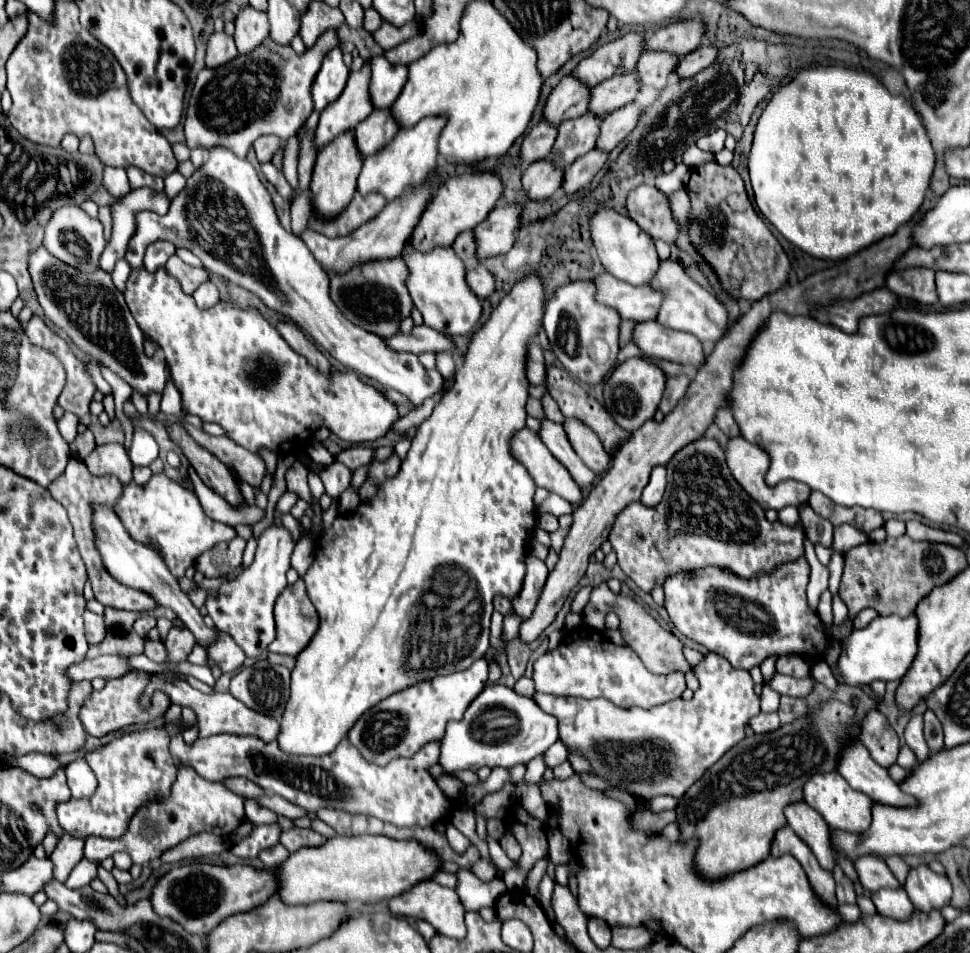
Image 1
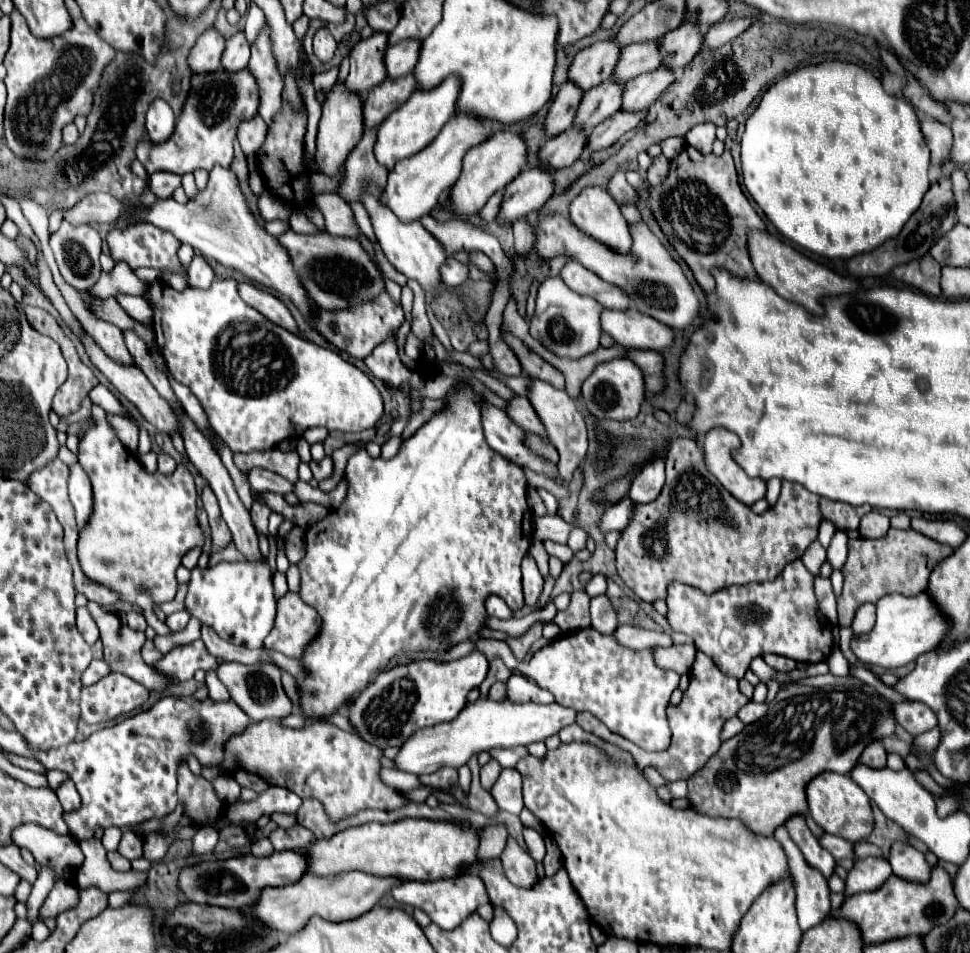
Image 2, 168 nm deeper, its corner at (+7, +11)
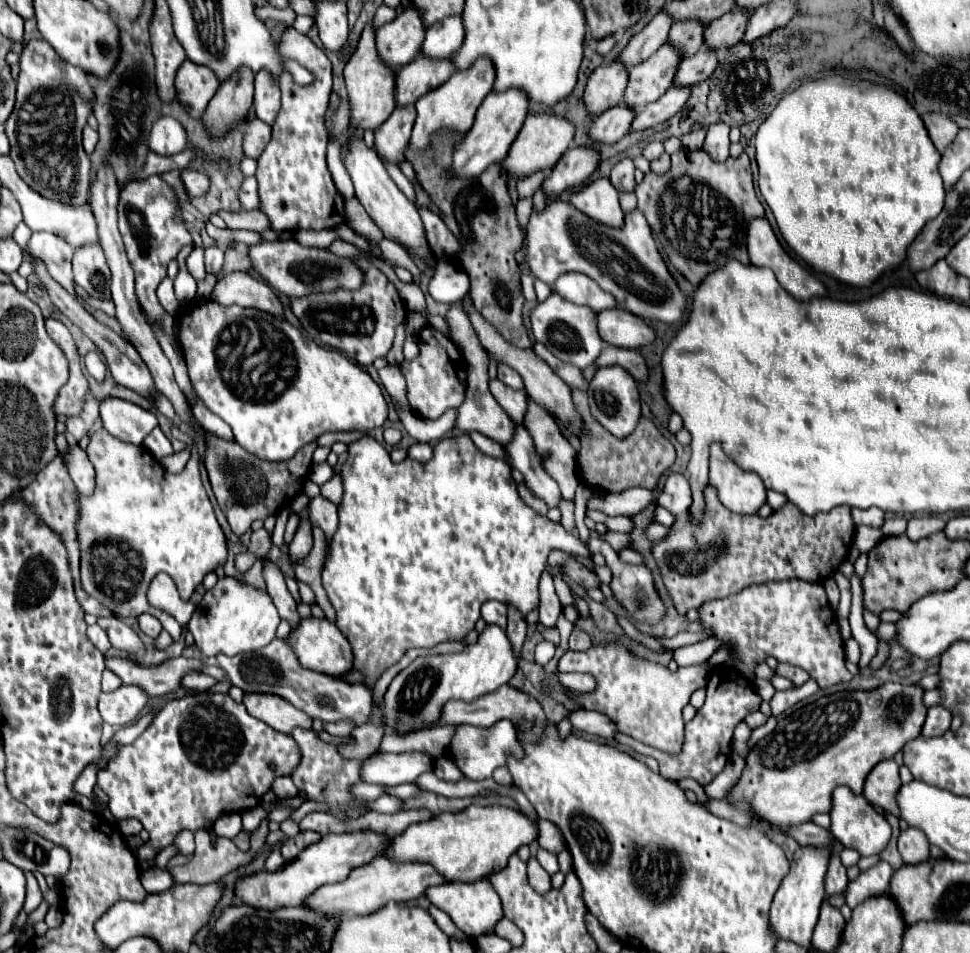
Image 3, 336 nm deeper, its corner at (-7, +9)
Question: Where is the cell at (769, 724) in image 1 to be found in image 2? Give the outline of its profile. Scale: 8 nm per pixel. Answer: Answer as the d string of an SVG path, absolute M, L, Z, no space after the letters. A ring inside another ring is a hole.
M749 701L749 703L737 713L737 717L747 725L747 723L753 723L753 721L761 719L761 717L765 715L765 711L767 711L767 705L765 705L765 703L753 703L753 701Z

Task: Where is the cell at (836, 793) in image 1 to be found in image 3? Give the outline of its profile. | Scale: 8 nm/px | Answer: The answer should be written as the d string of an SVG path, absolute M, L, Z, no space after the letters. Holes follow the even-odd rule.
M837 787L833 793L833 809L831 809L831 833L835 835L835 839L839 839L839 843L843 847L855 849L861 853L861 857L869 857L869 855L879 855L889 839L891 839L891 827L887 823L885 817L881 817L867 801L863 795L853 795L851 789L847 787Z

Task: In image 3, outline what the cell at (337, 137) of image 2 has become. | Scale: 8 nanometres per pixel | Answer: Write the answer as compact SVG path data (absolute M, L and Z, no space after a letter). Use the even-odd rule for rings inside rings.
M373 23L365 25L357 51L351 55L351 59L345 65L345 83L347 83L347 93L349 93L349 105L351 105L351 123L355 129L377 129L397 107L395 71L387 67L387 63L377 53Z

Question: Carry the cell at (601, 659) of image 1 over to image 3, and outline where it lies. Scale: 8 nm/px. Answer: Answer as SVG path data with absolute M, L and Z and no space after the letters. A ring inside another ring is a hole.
M617 643L597 645L587 651L567 651L559 661L559 671L579 671L589 673L597 679L597 689L587 695L569 693L569 697L583 703L587 709L595 709L611 717L621 733L633 739L661 749L665 753L679 753L683 745L683 719L681 711L689 703L693 691L709 683L709 663L697 663L689 667L679 667L671 673L667 667L635 659L625 647Z

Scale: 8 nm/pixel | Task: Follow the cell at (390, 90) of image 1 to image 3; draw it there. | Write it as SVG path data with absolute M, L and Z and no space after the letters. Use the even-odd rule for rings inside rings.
M461 15L447 17L427 29L427 37L423 43L423 53L427 57L451 57L459 51L463 43L463 19Z

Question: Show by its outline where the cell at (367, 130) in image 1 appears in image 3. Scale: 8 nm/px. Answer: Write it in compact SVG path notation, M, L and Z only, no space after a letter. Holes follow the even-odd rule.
M417 55L411 63L403 65L397 71L397 105L405 107L415 103L419 97L429 93L431 89L445 83L455 71L451 57L447 59L427 59L427 55Z

